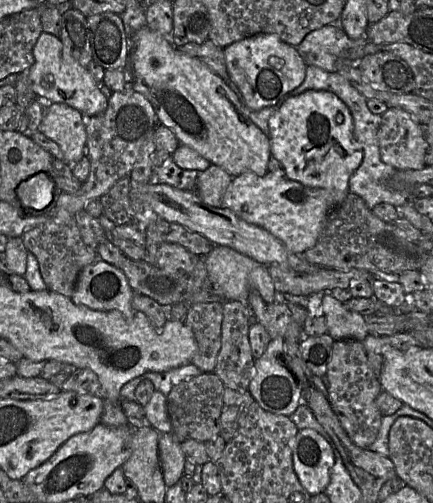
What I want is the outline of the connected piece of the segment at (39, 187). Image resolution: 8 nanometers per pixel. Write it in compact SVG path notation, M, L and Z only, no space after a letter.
M40 172L22 181L16 193L23 209L43 211L53 200L54 181L48 174Z

